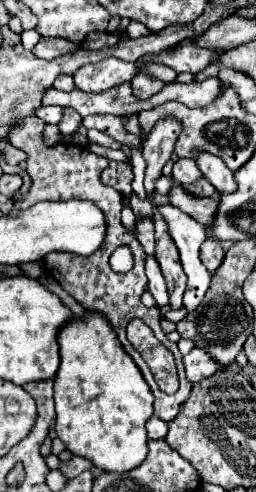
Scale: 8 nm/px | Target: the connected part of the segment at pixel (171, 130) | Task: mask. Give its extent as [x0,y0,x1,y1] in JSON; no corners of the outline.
[142,116,180,196]

